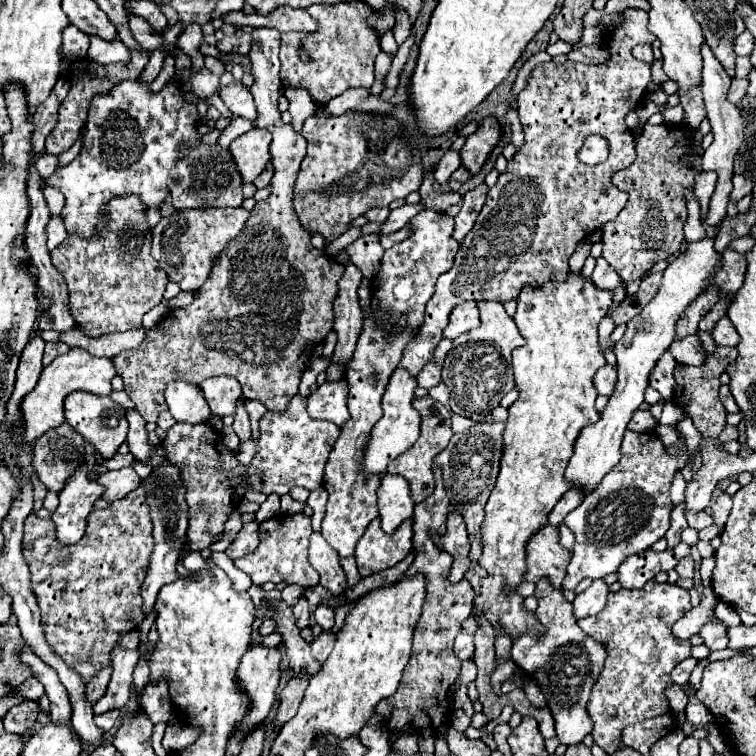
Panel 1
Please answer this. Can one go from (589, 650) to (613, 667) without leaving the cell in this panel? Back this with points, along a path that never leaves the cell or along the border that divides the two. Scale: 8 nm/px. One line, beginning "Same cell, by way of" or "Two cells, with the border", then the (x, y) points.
Two cells, with the border (577, 620), (580, 629), (596, 639), (596, 641), (603, 643), (607, 651), (602, 672), (597, 678), (595, 686), (592, 687), (590, 699)

